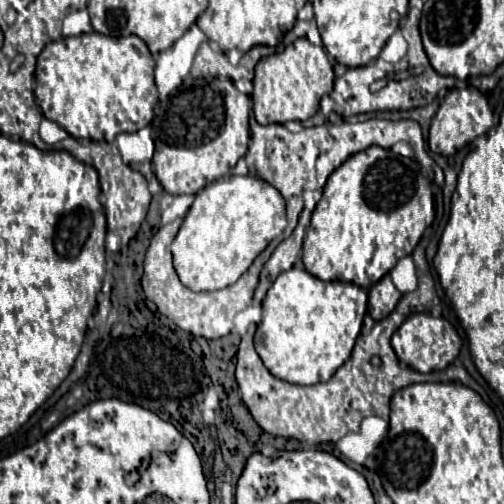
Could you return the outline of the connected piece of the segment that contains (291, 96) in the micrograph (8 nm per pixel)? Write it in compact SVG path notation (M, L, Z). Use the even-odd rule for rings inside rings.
M306 38L296 40L284 52L272 54L256 66L252 110L260 124L286 124L290 120L304 122L320 108L320 98L332 92L334 70L324 48L310 44Z

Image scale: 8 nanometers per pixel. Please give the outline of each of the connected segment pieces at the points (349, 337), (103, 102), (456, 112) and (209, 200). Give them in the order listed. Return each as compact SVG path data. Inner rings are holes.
M302 266L280 272L262 300L262 322L254 334L254 346L268 372L292 384L312 386L326 382L352 354L354 342L362 328L362 318L367 314L368 294L364 288L350 282L324 282L308 274Z
M88 32L88 34L82 34L82 36L76 36L76 38L62 38L62 40L56 40L56 42L50 42L46 44L46 48L40 52L38 56L38 64L36 64L36 88L34 88L34 94L36 98L40 100L40 108L44 112L44 116L52 122L56 122L58 126L62 126L70 136L74 136L76 140L84 140L84 138L90 138L90 140L98 140L104 138L106 142L114 142L114 138L122 132L134 132L140 128L140 122L142 126L148 126L152 116L154 116L154 106L158 102L158 92L156 92L156 84L154 84L154 60L150 56L150 50L148 46L138 38L138 36L120 36L120 38L112 38L112 36L104 36L104 34L98 34L98 32Z
M468 86L464 90L452 88L432 118L428 146L432 152L452 156L456 150L466 146L470 140L486 134L490 129L494 130L494 114L491 107L488 106L487 97L474 86ZM456 92L458 92L458 96L456 96Z
M226 176L196 194L174 242L174 268L180 282L194 292L220 290L234 284L254 258L284 232L288 220L282 194L254 176Z

